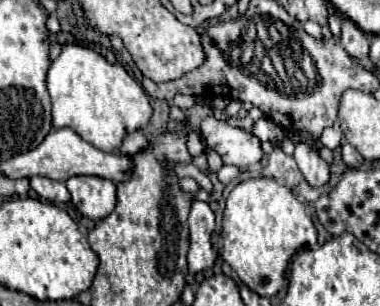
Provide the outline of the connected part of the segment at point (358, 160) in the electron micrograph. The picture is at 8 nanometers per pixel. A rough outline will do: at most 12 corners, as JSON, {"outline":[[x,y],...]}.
{"outline":[[342,145],[342,161],[360,167],[362,155],[350,145]]}

